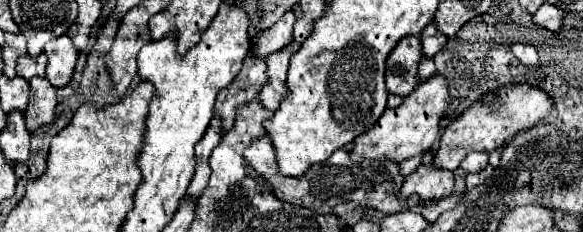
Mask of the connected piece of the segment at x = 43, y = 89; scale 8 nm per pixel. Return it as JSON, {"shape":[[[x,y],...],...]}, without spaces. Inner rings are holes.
{"shape":[[[33,77],[29,81],[29,87],[31,93],[29,93],[29,105],[25,109],[25,125],[29,131],[35,131],[41,125],[47,125],[55,119],[57,95],[55,87],[45,77]]]}

